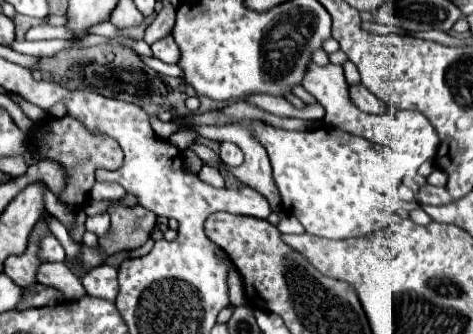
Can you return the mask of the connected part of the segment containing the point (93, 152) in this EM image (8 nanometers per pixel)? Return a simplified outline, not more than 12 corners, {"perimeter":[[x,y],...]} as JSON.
{"perimeter":[[73,116],[47,118],[31,146],[65,164],[61,200],[81,208],[95,168],[119,168],[123,152]]}

